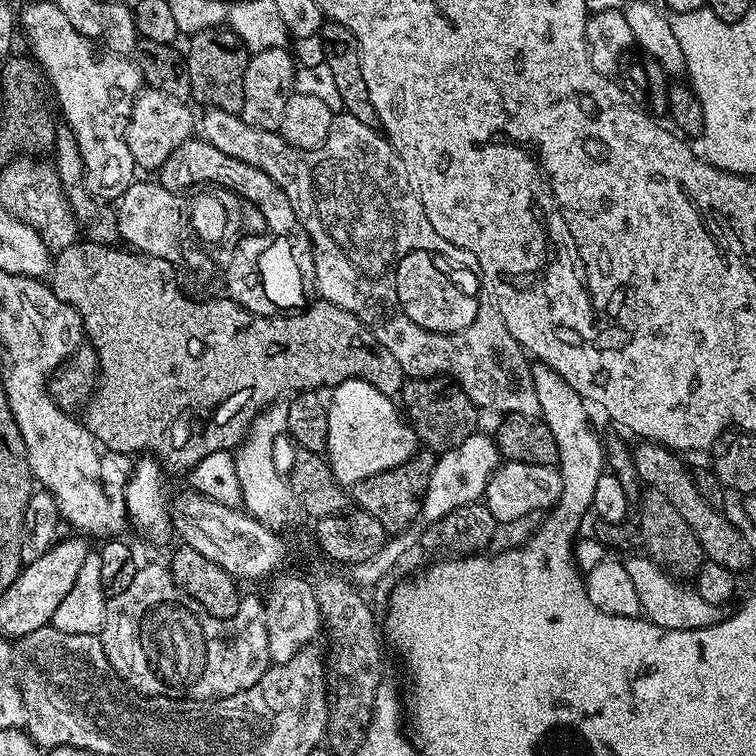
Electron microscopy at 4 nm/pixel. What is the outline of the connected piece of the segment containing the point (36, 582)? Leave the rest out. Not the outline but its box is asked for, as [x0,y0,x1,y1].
[12,540,90,638]

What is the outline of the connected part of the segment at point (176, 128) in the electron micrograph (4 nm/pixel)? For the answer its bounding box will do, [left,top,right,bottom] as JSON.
[123,87,194,170]

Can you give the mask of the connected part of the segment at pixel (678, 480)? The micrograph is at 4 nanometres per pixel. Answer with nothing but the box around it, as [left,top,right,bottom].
[631,442,754,573]

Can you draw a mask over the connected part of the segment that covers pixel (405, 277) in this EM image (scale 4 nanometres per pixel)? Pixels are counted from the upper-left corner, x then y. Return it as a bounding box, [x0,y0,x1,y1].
[394,252,481,332]

